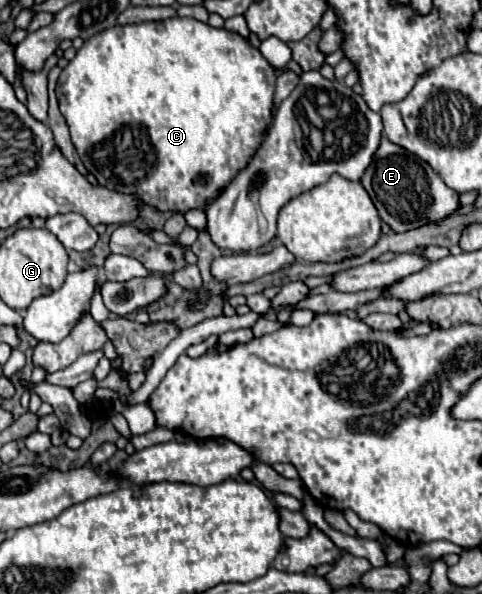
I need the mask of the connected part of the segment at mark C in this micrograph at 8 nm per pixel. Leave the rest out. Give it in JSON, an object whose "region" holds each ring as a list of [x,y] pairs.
{"region":[[[168,18],[162,22],[142,22],[142,24],[128,24],[128,26],[114,26],[96,34],[84,42],[84,46],[76,52],[70,64],[62,70],[58,78],[56,96],[60,102],[60,112],[70,126],[72,144],[90,174],[96,176],[98,184],[124,192],[124,194],[138,194],[144,204],[150,204],[158,210],[172,210],[172,212],[186,212],[190,208],[204,208],[210,198],[216,198],[222,188],[230,184],[230,180],[246,168],[252,154],[258,150],[262,142],[262,130],[270,124],[272,116],[272,100],[274,100],[274,68],[262,58],[262,54],[250,46],[236,32],[228,32],[224,28],[216,30],[208,24],[202,24],[194,18]]]}

